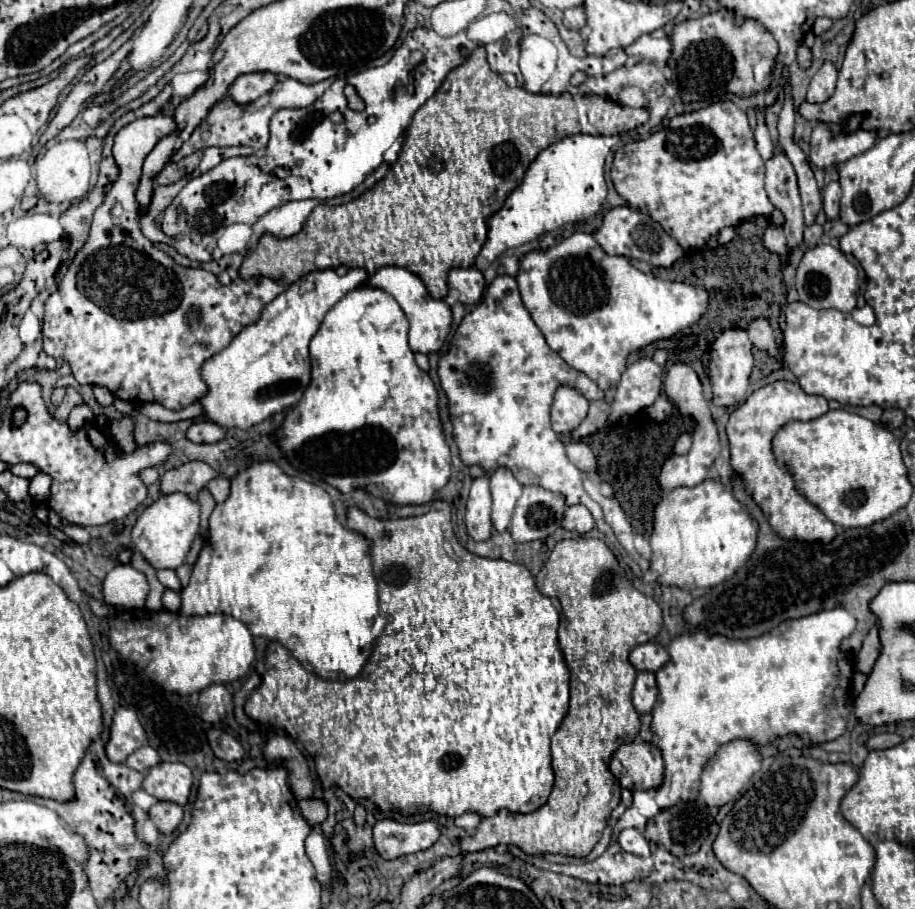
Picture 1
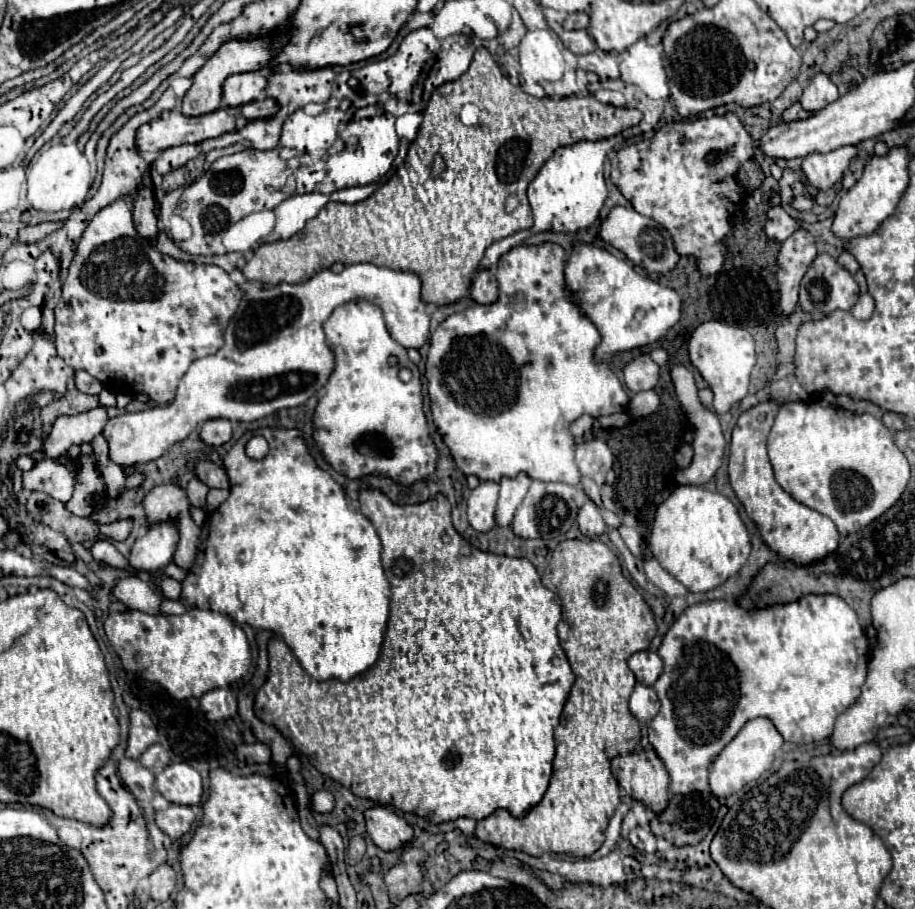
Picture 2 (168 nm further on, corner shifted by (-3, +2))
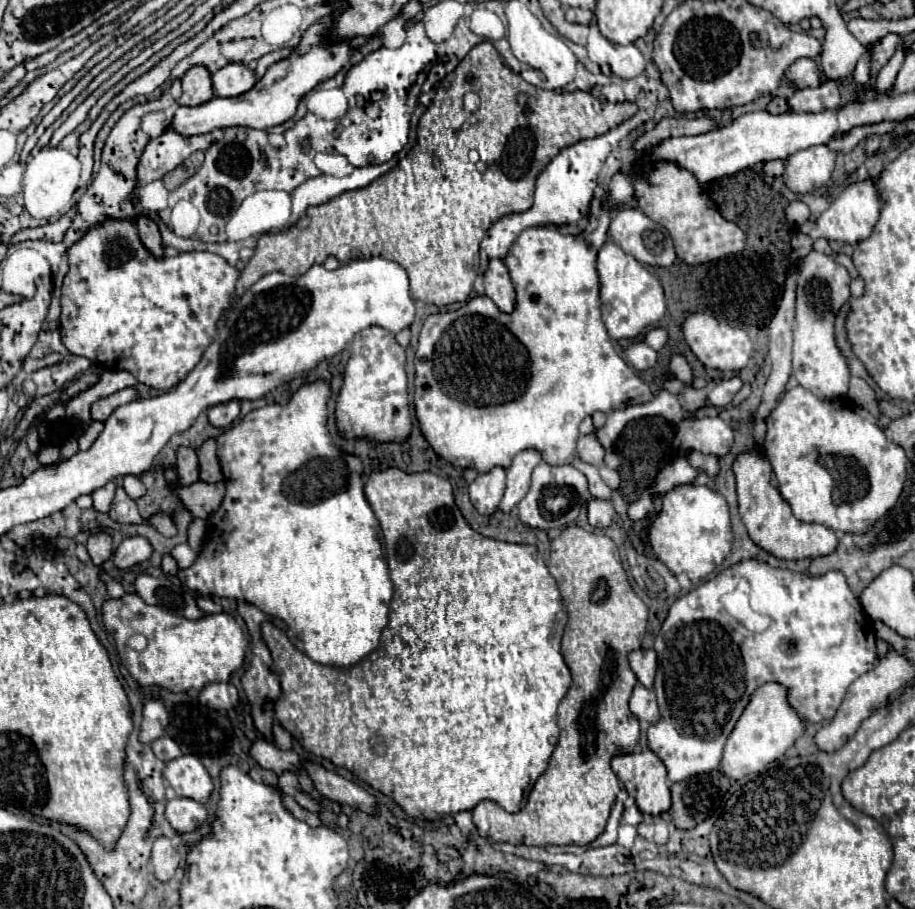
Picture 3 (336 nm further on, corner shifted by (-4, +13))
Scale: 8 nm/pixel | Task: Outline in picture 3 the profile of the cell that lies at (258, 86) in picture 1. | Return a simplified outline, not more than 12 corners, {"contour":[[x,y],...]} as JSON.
{"contour":[[243,63],[213,73],[215,95],[237,97],[257,77]]}

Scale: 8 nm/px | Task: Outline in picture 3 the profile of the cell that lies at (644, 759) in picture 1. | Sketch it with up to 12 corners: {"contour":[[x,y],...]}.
{"contour":[[653,751],[611,767],[643,815],[671,807],[667,769]]}

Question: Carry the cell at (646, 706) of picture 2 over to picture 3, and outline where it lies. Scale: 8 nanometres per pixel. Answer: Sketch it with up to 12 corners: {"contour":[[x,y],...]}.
{"contour":[[637,685],[629,709],[639,721],[659,721],[653,689]]}

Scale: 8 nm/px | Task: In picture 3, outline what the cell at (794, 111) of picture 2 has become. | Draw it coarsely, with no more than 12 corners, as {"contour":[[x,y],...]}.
{"contour":[[775,97],[765,107],[771,115],[787,113],[787,99]]}

